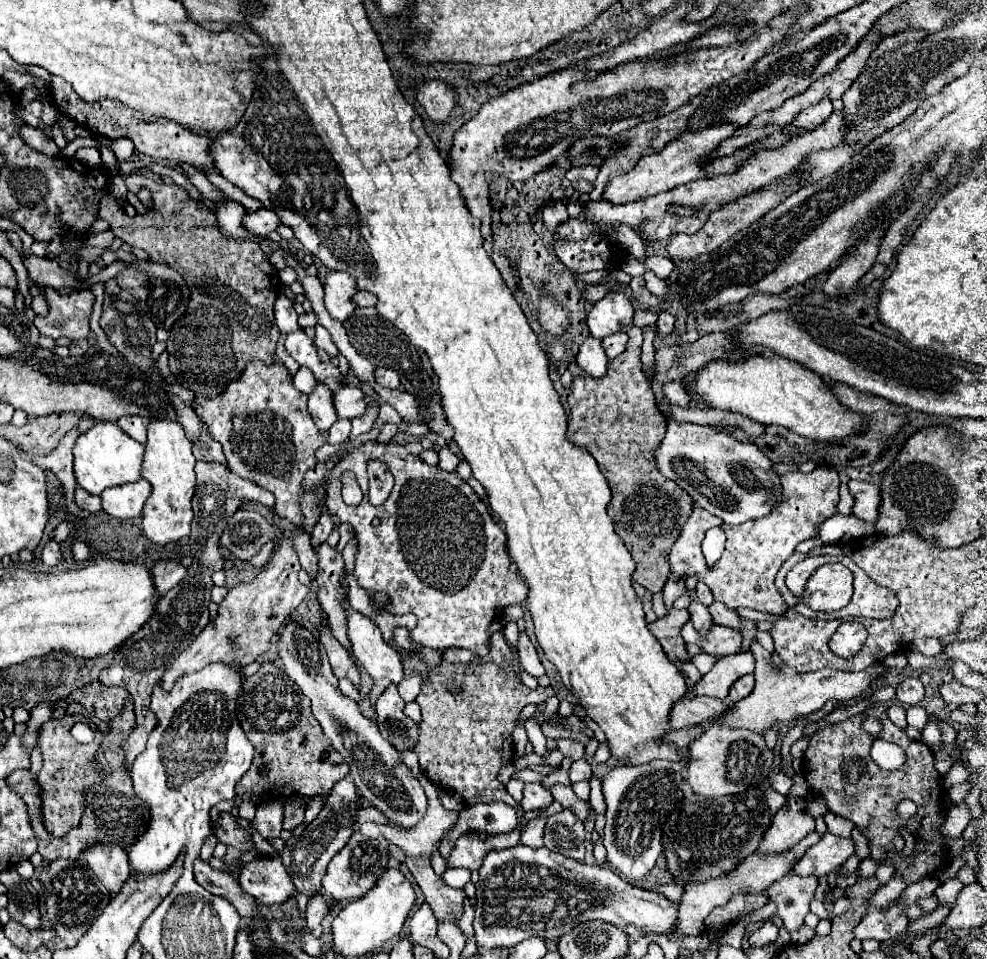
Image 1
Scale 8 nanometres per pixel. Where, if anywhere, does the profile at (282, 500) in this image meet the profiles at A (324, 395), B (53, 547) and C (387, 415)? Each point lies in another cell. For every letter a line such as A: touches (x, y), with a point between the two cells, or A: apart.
A: touches (311, 416)
B: apart
C: apart

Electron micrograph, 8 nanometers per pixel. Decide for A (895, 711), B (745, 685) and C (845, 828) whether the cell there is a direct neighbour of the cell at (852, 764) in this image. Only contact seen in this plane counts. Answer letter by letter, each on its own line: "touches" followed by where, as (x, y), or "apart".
A: touches (891, 720)
B: apart
C: touches (842, 817)

